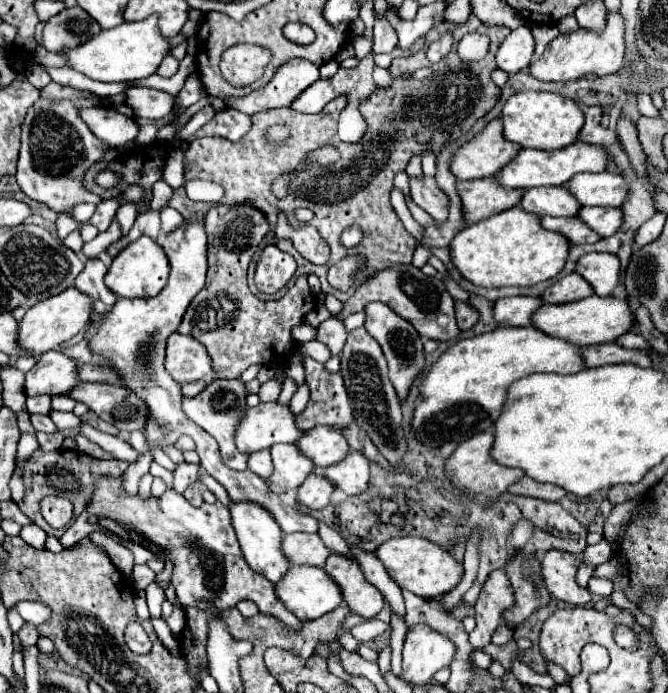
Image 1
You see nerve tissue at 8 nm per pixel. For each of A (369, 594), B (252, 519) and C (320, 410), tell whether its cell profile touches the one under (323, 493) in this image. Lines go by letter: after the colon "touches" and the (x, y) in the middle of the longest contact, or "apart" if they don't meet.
A: apart
B: apart
C: apart

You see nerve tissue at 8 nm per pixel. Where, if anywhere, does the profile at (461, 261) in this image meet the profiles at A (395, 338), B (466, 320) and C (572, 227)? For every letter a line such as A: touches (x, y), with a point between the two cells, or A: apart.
A: apart
B: apart
C: touches (553, 232)

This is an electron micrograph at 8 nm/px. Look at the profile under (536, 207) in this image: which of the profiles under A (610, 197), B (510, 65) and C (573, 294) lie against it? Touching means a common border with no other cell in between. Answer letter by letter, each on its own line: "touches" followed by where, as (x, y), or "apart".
A: touches (573, 196)
B: apart
C: apart

